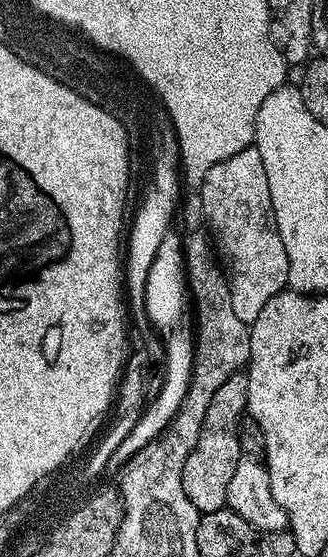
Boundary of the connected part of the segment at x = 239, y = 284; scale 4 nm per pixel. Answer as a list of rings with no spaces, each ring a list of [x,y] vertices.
[[[256,145],[243,148],[243,152],[235,152],[235,156],[227,156],[227,160],[219,160],[219,164],[215,164],[215,168],[211,168],[202,180],[202,198],[204,221],[229,280],[231,304],[239,320],[252,324],[259,312],[263,312],[267,300],[286,289],[289,280],[287,248],[283,248],[283,240],[279,236],[275,212],[271,208],[267,171],[263,169],[263,156],[259,156]]]

